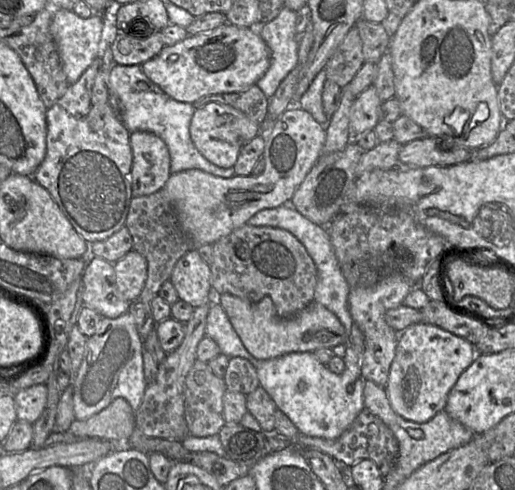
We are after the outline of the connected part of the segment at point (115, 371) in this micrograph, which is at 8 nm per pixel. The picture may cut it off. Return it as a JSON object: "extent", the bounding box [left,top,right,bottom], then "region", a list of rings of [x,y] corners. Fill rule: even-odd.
{"extent":[54,311,147,432],"region":[[[129,311],[115,319],[103,317],[97,331],[86,341],[82,363],[71,386],[61,393],[54,431],[67,432],[75,419],[88,419],[116,398],[125,399],[135,412],[147,386],[143,370],[143,350],[143,339]]]}

